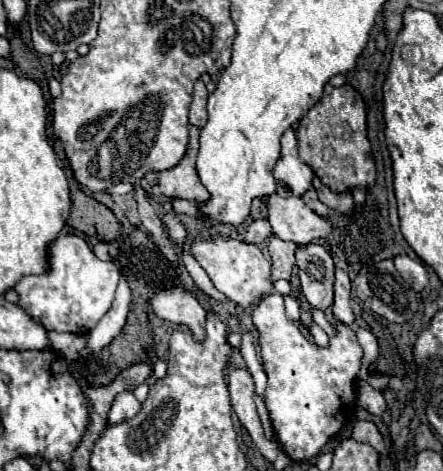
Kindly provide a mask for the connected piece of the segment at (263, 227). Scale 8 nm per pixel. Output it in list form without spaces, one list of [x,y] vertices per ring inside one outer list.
[[[266,218],[262,220],[254,220],[246,226],[246,232],[244,232],[244,240],[250,242],[250,244],[262,244],[270,238],[272,234],[272,228],[270,228],[270,222]]]

